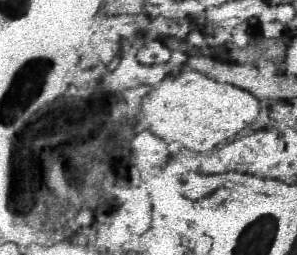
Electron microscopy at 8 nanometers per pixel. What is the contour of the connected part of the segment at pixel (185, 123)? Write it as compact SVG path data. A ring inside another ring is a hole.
M189 64L183 66L177 78L165 78L165 82L141 100L141 124L159 138L193 152L209 152L221 142L235 138L245 126L257 120L257 114L259 100L253 94L229 84L219 84Z

